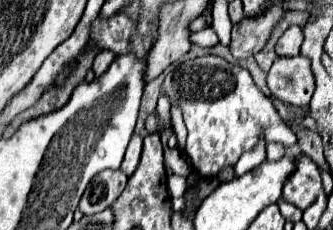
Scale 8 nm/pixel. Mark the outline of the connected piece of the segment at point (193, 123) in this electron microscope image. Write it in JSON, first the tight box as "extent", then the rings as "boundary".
{"extent":[162,54,296,178],"boundary":[[[206,54],[174,64],[166,74],[162,90],[170,102],[182,110],[184,124],[188,128],[188,142],[184,150],[196,172],[204,178],[218,176],[220,170],[234,166],[244,152],[256,148],[260,138],[284,146],[296,144],[292,128],[288,128],[288,124],[280,118],[272,100],[256,88],[250,72],[228,64],[220,56]]]}

